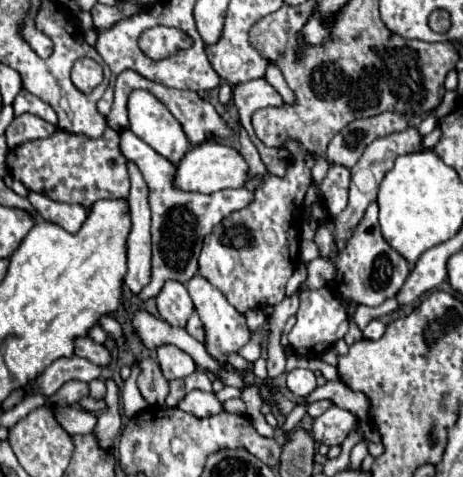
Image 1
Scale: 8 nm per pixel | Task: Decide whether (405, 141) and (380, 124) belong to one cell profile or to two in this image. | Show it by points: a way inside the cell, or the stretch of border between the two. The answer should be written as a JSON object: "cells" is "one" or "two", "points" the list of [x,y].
{"cells":"two","points":[[350,170],[359,162],[365,149],[375,139],[380,139],[408,128]]}

